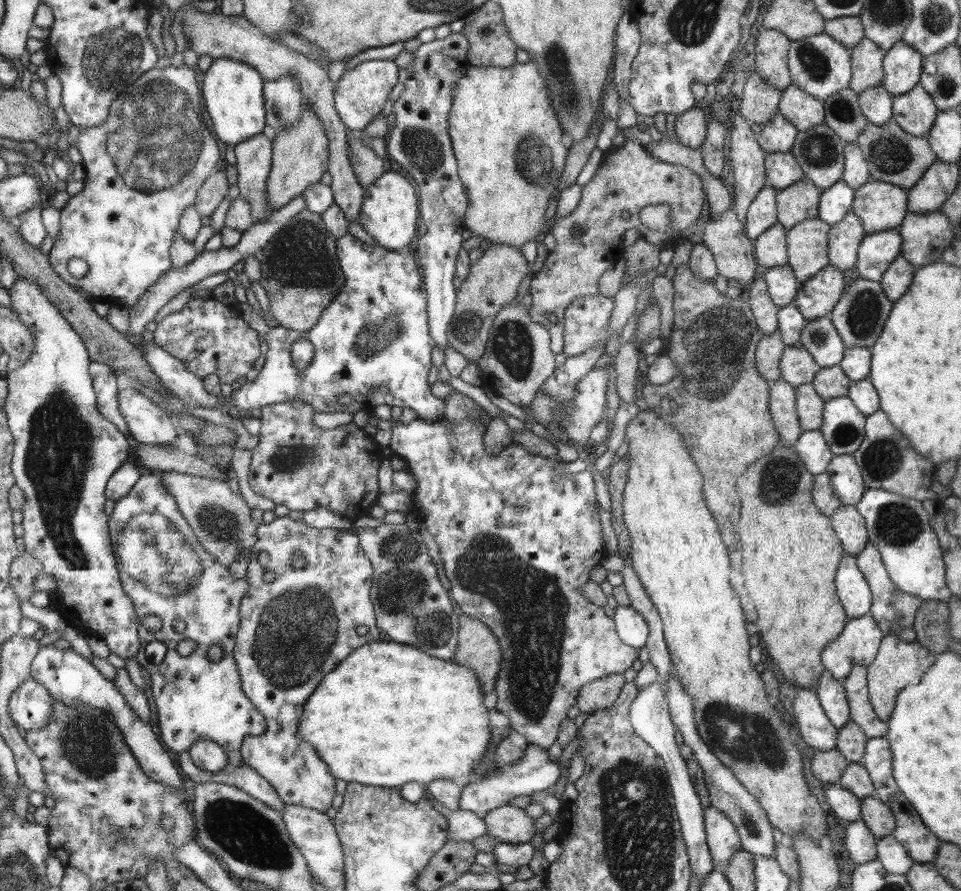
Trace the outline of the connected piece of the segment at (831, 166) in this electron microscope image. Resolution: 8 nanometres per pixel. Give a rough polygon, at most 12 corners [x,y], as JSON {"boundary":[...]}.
{"boundary":[[825,123],[791,153],[823,192],[844,172],[846,141]]}

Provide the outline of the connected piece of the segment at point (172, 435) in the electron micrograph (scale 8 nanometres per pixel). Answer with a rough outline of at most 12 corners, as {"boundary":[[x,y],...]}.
{"boundary":[[133,384],[120,393],[131,439],[150,446],[179,440],[165,409]]}

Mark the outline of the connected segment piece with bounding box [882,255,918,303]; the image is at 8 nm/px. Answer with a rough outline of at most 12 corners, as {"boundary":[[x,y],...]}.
{"boundary":[[900,255],[884,273],[883,290],[893,303],[911,288],[917,269]]}

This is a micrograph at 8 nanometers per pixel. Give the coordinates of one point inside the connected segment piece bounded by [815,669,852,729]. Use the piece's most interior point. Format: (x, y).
(832, 696)

